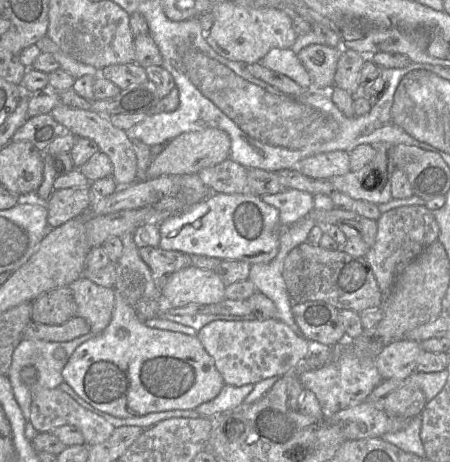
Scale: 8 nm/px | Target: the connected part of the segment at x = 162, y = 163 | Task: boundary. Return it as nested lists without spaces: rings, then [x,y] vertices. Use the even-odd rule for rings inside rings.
[[[206,128],[199,131],[182,133],[165,144],[163,149],[155,154],[145,173],[145,179],[156,179],[161,176],[197,174],[200,170],[215,166],[229,158],[229,135],[217,128]]]

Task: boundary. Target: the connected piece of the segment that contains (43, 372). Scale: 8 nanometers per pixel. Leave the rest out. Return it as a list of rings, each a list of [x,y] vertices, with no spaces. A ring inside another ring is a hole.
[[[89,332],[83,336],[80,336],[67,342],[47,342],[42,340],[23,338],[18,344],[18,346],[15,348],[12,356],[12,364],[8,372],[8,378],[10,380],[15,399],[17,400],[26,420],[25,437],[28,440],[33,440],[39,432],[33,427],[29,419],[31,411],[32,394],[30,388],[23,382],[21,378],[22,369],[26,366],[34,366],[38,371],[38,383],[40,384],[40,386],[47,389],[57,388],[61,383],[64,382],[62,370],[67,364],[71,355],[81,344],[93,339],[96,335],[98,334]],[[57,349],[64,349],[66,351],[66,355],[64,358],[55,358],[54,352]]]

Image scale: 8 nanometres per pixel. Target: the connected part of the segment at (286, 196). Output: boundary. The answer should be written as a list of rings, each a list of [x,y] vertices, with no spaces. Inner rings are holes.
[[[287,188],[273,195],[259,196],[263,202],[279,211],[281,227],[290,227],[308,215],[313,209],[313,195],[297,189]]]

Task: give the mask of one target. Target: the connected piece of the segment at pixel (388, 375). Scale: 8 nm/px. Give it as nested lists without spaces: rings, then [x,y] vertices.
[[[398,340],[381,350],[375,357],[375,365],[383,380],[405,379],[416,372],[417,361],[423,351],[418,341]]]

